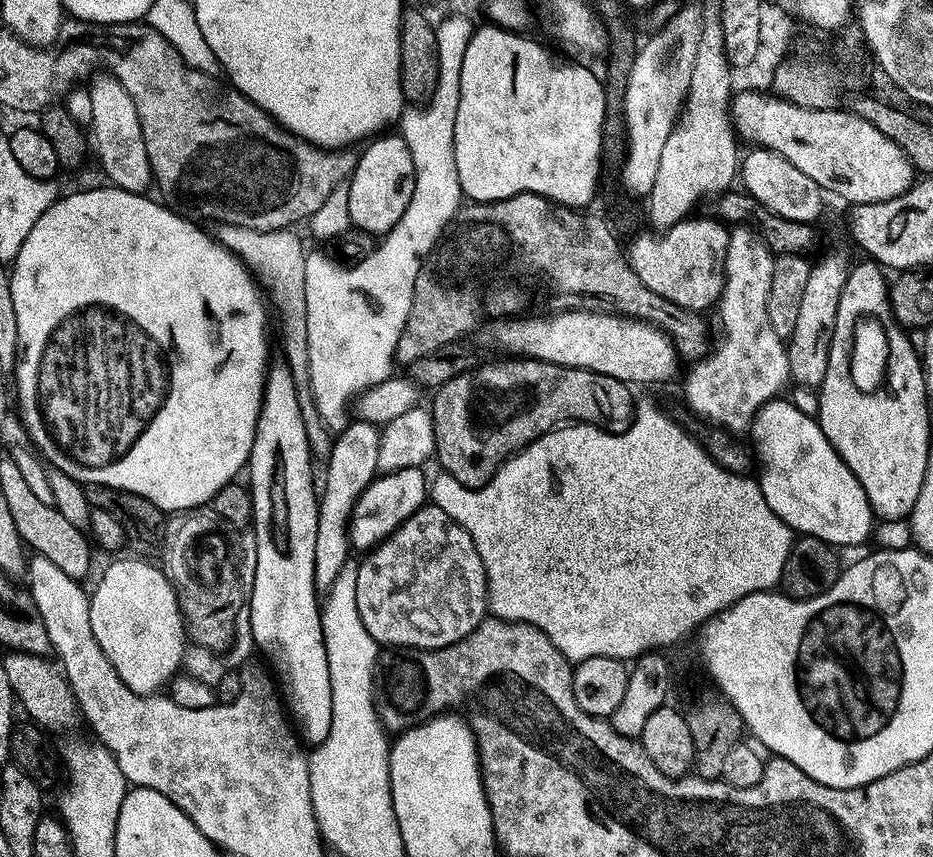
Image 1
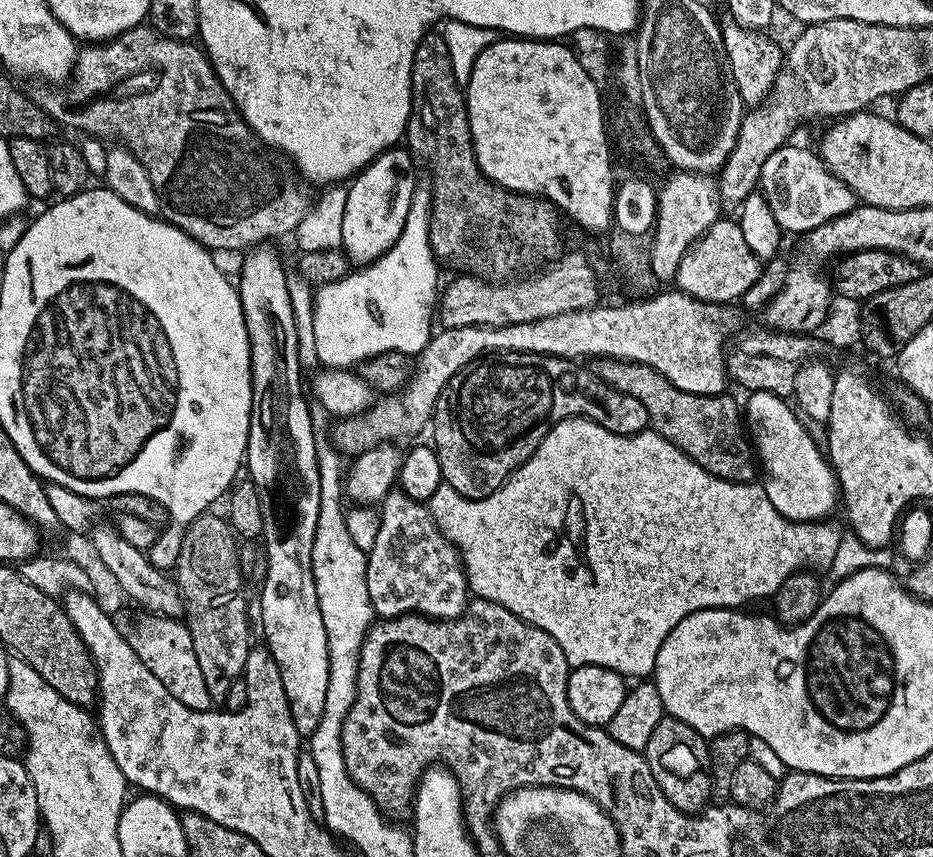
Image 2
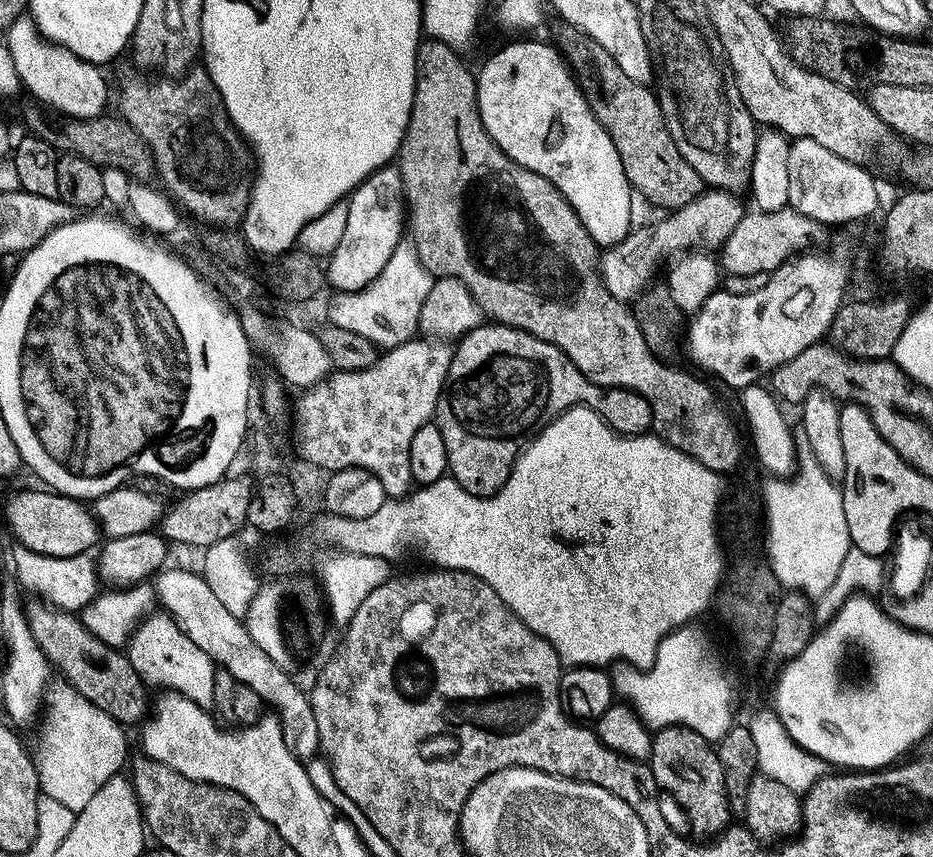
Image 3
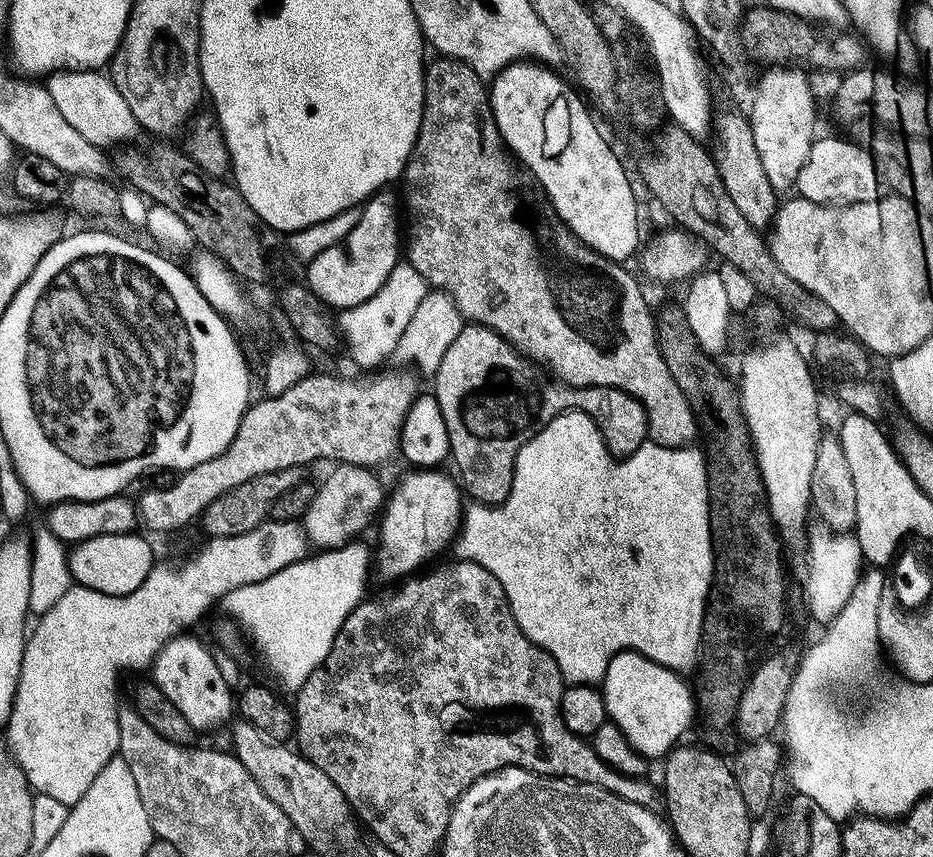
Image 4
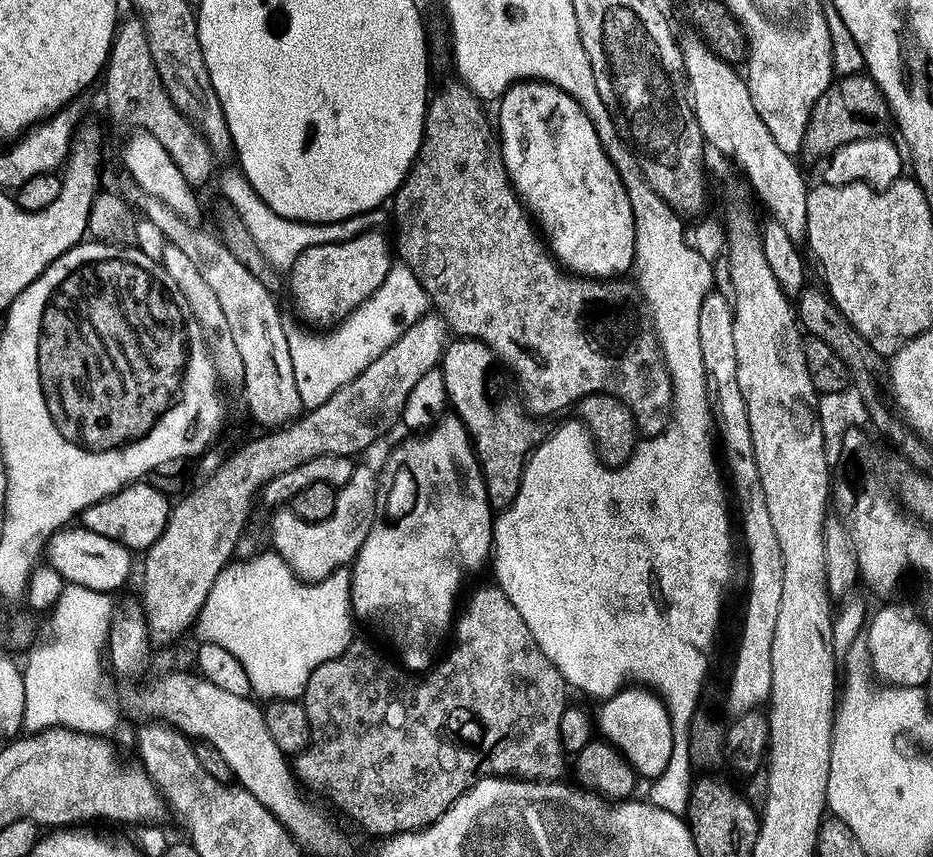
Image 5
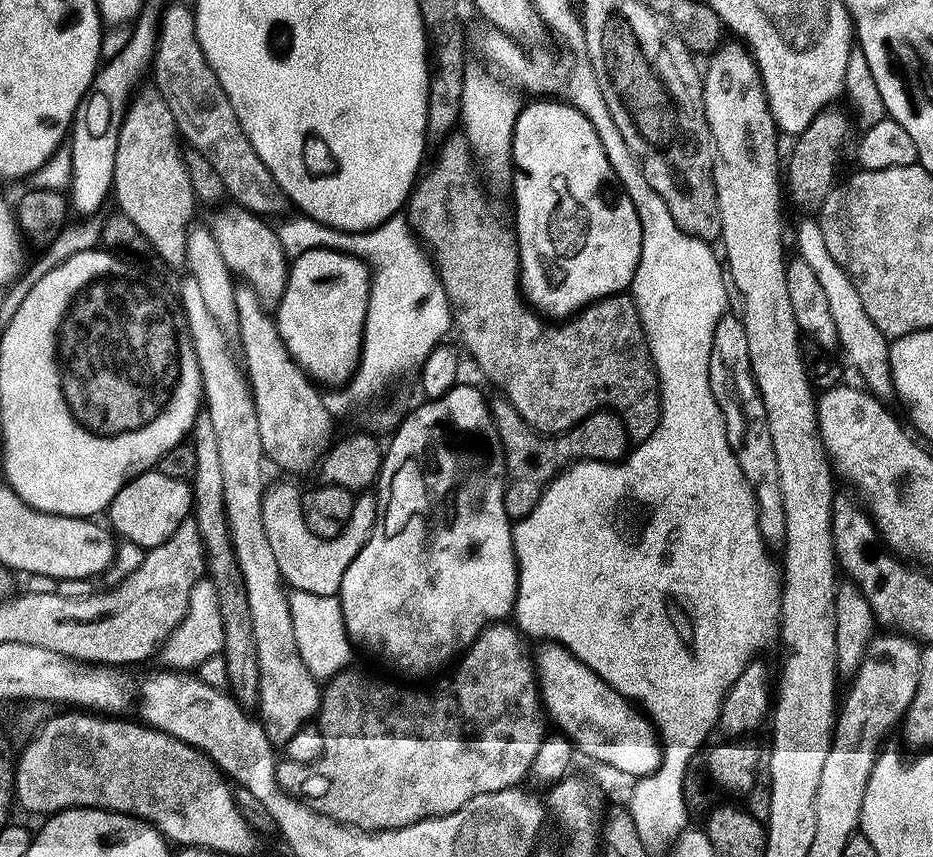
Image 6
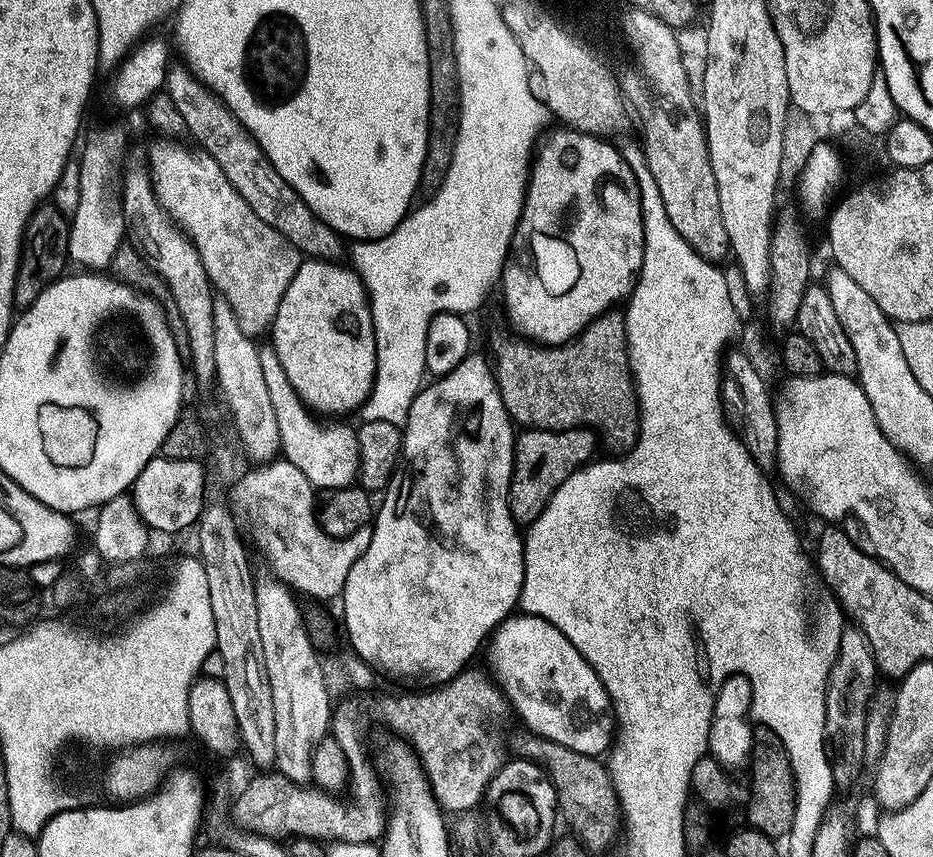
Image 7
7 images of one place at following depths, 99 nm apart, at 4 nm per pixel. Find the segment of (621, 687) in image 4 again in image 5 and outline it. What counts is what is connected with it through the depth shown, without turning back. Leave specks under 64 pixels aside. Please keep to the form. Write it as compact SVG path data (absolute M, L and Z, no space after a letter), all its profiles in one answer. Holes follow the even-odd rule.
M628 686L607 697L600 708L598 732L623 754L641 777L661 776L672 753L672 723L664 701L643 686Z

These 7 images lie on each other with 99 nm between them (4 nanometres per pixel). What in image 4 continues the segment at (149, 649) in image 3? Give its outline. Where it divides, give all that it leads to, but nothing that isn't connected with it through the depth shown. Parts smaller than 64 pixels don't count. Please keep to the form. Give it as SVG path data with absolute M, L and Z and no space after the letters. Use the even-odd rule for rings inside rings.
M190 634L168 641L154 659L150 670L153 683L191 724L193 731L210 730L227 723L234 712L234 692L223 679L213 651ZM232 712L232 713L231 713Z

